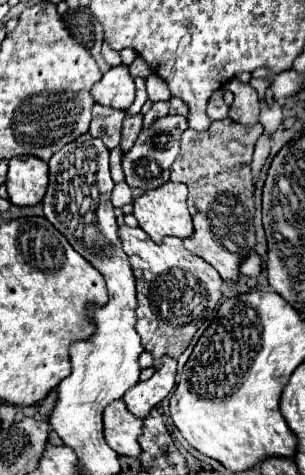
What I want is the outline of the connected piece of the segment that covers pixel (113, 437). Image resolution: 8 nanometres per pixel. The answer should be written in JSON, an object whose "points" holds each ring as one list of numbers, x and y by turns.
{"points":[[117,399,105,407,103,425,105,425,105,441,109,443,111,449,115,449,119,455,129,455,137,459,141,457,137,437,141,435,143,419,129,413,123,399]]}

